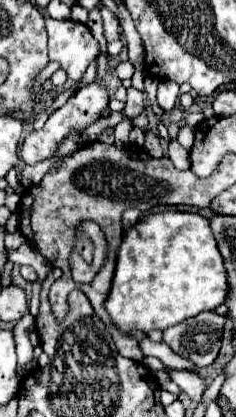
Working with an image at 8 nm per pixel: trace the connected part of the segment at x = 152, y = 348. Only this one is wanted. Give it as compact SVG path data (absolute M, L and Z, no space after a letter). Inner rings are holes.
M144 339L140 341L140 349L146 353L146 355L152 355L152 357L158 357L166 367L178 367L178 369L194 369L194 363L186 357L180 357L178 353L174 353L164 341L160 343L154 343L150 339Z

